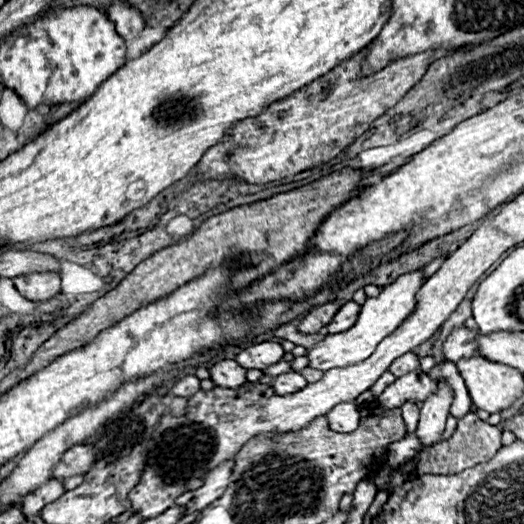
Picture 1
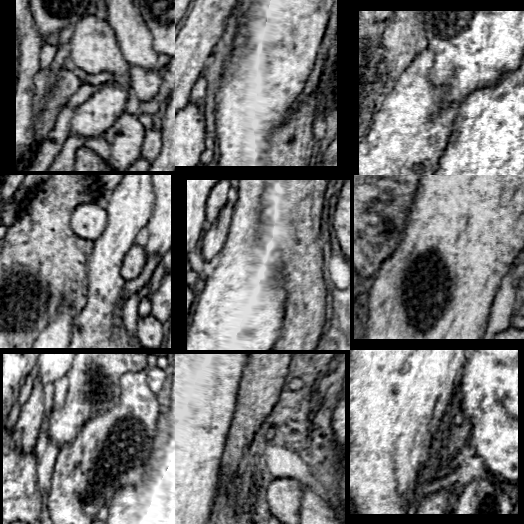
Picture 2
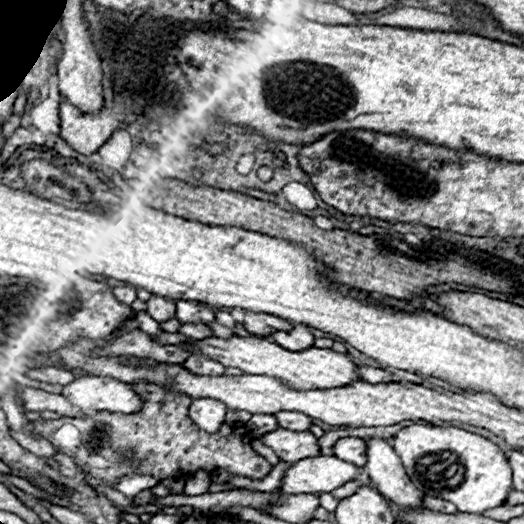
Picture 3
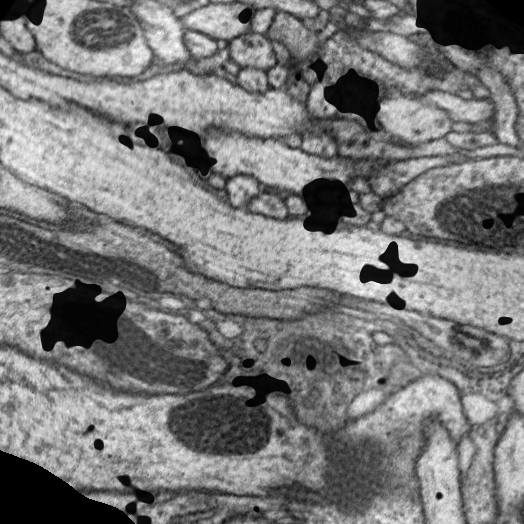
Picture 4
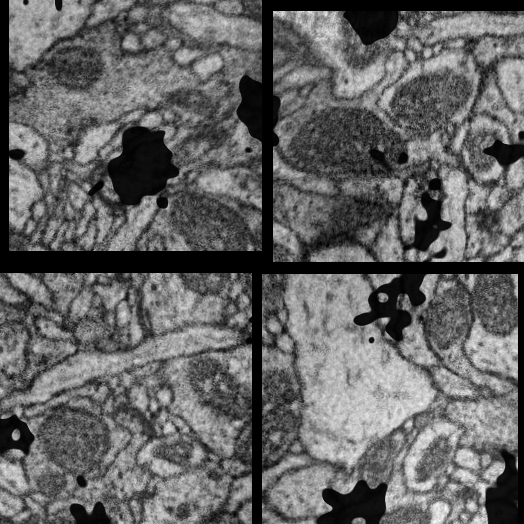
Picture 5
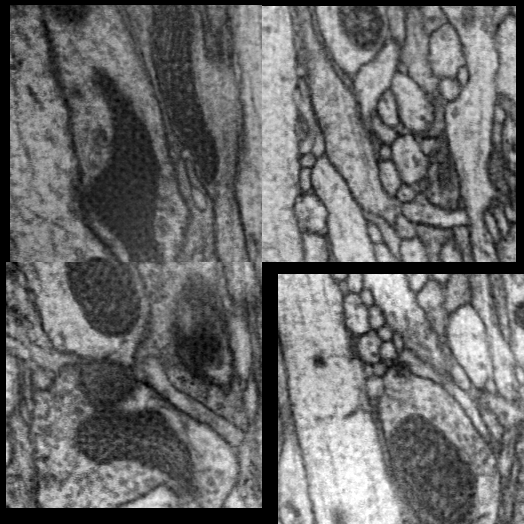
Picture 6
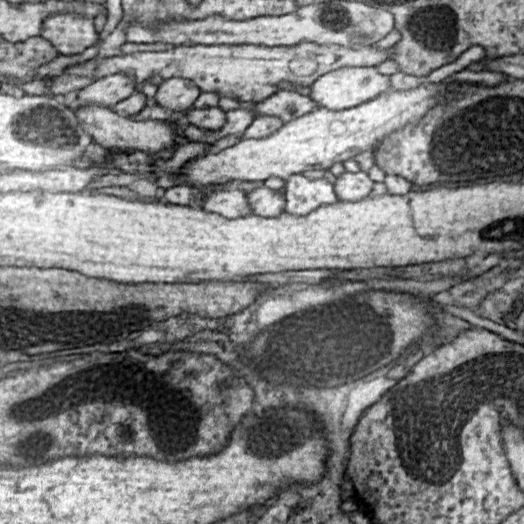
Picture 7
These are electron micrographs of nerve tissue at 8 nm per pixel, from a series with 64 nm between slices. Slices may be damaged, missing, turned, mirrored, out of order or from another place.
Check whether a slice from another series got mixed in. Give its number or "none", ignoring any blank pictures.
5

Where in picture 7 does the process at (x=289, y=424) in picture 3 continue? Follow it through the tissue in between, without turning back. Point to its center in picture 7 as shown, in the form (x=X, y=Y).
(x=214, y=118)

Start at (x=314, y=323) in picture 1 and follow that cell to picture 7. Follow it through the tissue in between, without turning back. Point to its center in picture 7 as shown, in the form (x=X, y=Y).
(x=265, y=201)

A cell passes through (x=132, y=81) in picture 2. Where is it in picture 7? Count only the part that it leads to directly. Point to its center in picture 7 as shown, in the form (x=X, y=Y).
(x=135, y=102)

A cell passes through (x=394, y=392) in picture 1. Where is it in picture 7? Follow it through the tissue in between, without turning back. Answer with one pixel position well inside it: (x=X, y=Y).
(x=180, y=93)

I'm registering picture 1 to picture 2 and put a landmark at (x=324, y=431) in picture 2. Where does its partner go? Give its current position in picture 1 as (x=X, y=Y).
(x=94, y=231)

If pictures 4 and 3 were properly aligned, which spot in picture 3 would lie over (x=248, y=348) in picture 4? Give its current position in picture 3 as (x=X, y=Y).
(x=280, y=171)

